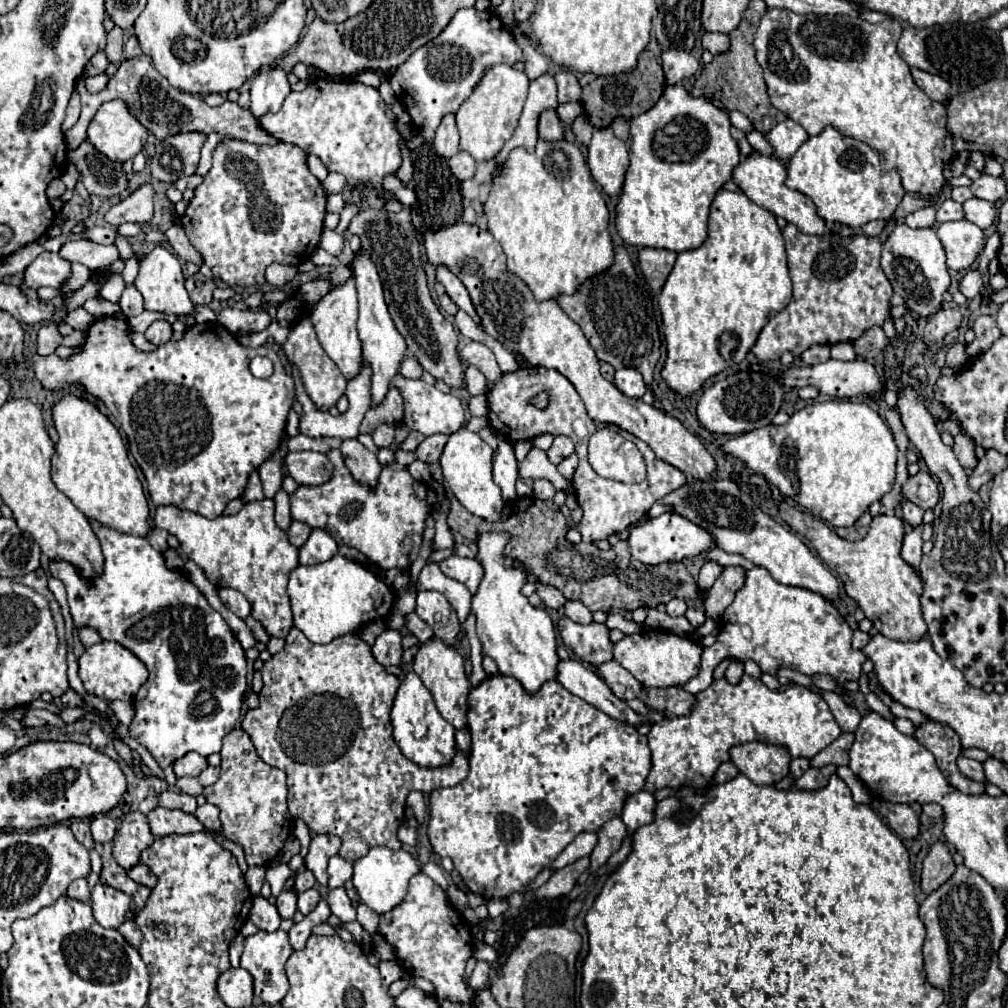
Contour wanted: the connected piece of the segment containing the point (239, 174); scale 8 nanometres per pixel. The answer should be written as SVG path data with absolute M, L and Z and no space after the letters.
M224 139L214 149L212 169L196 187L194 199L188 203L184 213L186 225L182 227L194 249L202 255L204 263L218 279L222 279L226 285L254 287L266 283L264 269L270 263L276 261L286 265L300 265L310 259L324 229L324 215L326 193L320 181L308 171L304 149L290 143L270 147L240 139Z

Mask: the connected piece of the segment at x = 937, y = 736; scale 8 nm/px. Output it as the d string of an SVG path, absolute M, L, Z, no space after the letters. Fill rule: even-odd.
M928 719L926 723L916 727L914 737L934 755L934 759L938 761L938 769L952 785L956 785L956 789L960 789L962 793L974 793L974 795L984 793L984 785L962 775L956 765L956 759L962 753L962 745L954 729Z

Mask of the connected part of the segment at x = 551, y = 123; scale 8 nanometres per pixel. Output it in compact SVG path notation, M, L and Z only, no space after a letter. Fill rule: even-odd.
M544 109L538 117L538 135L544 141L562 139L562 125L558 119L556 109Z

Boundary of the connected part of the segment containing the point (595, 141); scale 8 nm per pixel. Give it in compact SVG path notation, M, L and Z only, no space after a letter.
M610 127L594 129L592 143L588 147L588 167L604 193L612 197L620 195L624 173L628 169L628 147L612 133Z

